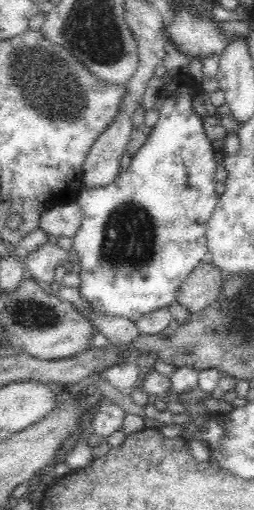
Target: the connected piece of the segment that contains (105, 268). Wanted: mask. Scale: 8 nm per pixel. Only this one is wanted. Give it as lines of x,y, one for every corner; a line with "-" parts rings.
187,73
179,74
172,77
170,84
164,87
161,92
163,106
159,110
159,118
156,125
152,127
152,132
148,135
144,144
138,151
131,156
131,163
124,172
119,171
117,178
107,186
99,188
88,188
85,185
80,188
77,200
80,211
82,211
82,222
72,236
72,249
79,256
79,263
76,266
80,277
78,291
80,295
90,303
90,309
96,311
98,315
106,317
124,317
137,324
144,315
149,312
167,308
175,301
176,291
181,287
184,279
193,271
206,256
207,249
207,224
212,216
216,204
219,202
219,195
216,193
216,160
214,159
214,148
212,143
206,137
203,130
203,118
193,111
192,99
200,92
200,85
197,85

